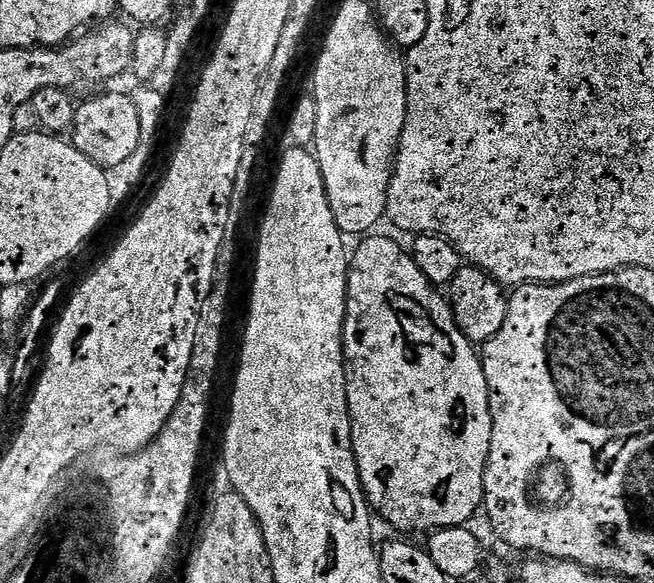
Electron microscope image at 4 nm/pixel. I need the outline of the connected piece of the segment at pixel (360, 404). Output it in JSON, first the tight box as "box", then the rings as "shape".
{"box":[344,234,492,530],"shape":[[[368,234],[363,237],[364,240],[356,248],[356,253],[351,253],[350,267],[348,269],[348,301],[346,302],[346,310],[344,311],[344,373],[346,374],[346,398],[348,399],[348,409],[350,410],[350,418],[352,419],[352,449],[356,455],[356,465],[360,471],[360,482],[364,486],[364,495],[368,497],[369,505],[383,519],[388,520],[394,527],[401,530],[408,530],[415,524],[433,524],[433,529],[443,530],[446,528],[455,528],[457,526],[467,525],[468,519],[476,512],[476,507],[481,507],[484,498],[484,467],[488,465],[488,451],[492,445],[492,406],[488,394],[488,383],[486,382],[486,374],[484,373],[485,365],[476,357],[473,341],[469,340],[456,324],[456,315],[452,313],[452,305],[446,299],[437,285],[432,284],[426,278],[426,274],[422,272],[418,266],[415,255],[411,251],[408,252],[396,240],[391,240],[388,236],[372,236],[376,234]]]}

